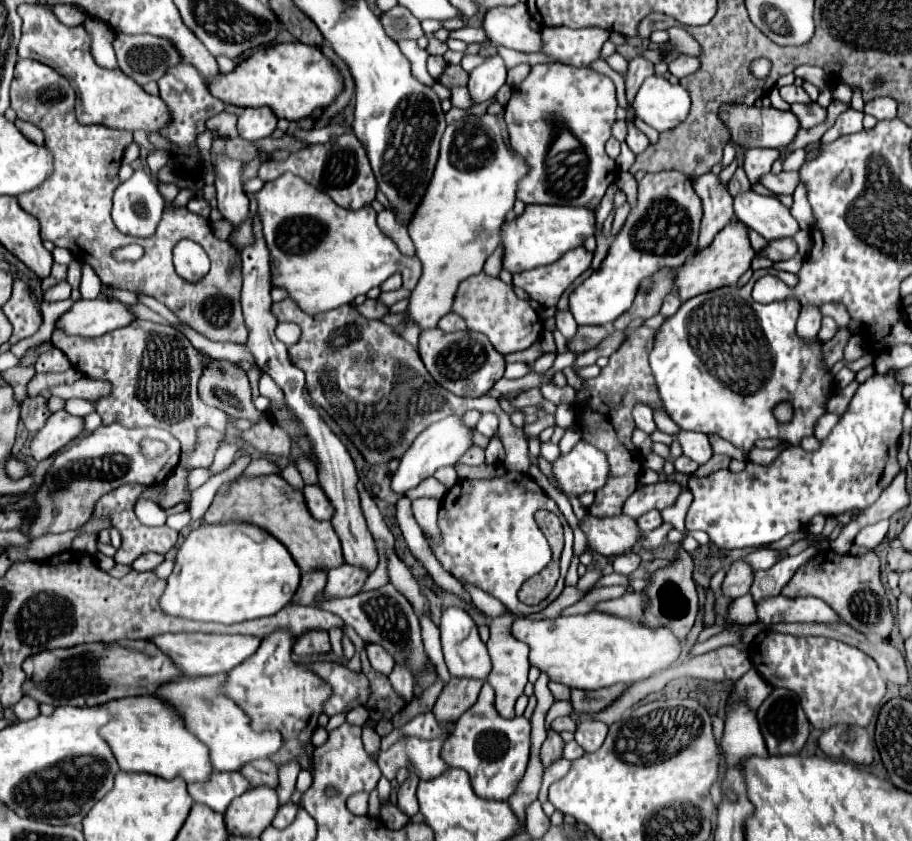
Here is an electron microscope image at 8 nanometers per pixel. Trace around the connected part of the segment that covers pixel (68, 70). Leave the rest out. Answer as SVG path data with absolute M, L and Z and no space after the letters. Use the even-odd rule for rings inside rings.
M23 3L17 7L23 19L23 37L19 43L19 57L37 59L71 81L77 93L75 113L81 123L101 123L107 127L127 131L159 131L169 121L169 111L161 97L153 97L143 91L141 85L131 81L121 69L105 69L95 63L91 55L91 37L83 25L67 27L55 13L39 3Z

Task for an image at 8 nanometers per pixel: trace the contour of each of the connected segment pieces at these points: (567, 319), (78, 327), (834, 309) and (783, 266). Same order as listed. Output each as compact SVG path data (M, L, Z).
M555 311L555 323L557 323L557 329L563 333L565 339L571 339L577 331L577 323L573 319L573 315L569 311Z
M102 297L94 300L80 299L55 321L55 329L65 331L67 335L94 338L125 327L133 319L135 317L129 313L128 306L119 301L110 302Z
M825 303L825 305L821 305L819 309L821 309L823 315L831 315L831 317L837 321L839 327L849 325L849 319L851 319L851 317L849 317L849 311L847 311L847 307L845 307L843 303Z
M795 255L795 257L791 257L791 259L783 261L783 263L773 263L775 269L779 269L779 271L791 271L791 273L797 273L801 269L801 265L803 265L803 257L801 255Z

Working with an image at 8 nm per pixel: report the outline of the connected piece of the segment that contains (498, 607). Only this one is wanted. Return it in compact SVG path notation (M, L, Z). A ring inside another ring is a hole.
M465 585L465 589L471 593L473 601L485 611L485 615L489 615L489 619L501 617L503 613L507 613L507 609L505 609L505 607L501 605L501 601L497 601L495 597L491 597L491 595L487 595L487 593L475 589L475 587L469 587L469 585Z

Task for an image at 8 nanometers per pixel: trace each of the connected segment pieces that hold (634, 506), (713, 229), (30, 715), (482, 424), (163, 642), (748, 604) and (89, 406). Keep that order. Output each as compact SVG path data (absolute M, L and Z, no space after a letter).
M659 481L659 483L653 483L653 485L643 485L641 489L637 489L627 499L623 513L629 515L631 519L637 519L651 509L661 511L665 507L675 505L681 491L683 491L683 487L675 481Z
M701 175L693 181L695 191L703 201L703 219L699 229L699 245L697 253L711 245L713 237L735 217L733 213L733 197L729 195L727 187L723 187L717 175Z
M23 697L15 707L11 707L13 713L19 717L19 721L29 721L39 715L39 703L31 701L31 697Z
M483 413L477 423L477 431L487 437L493 437L497 433L497 417L493 413Z
M163 633L157 637L151 637L151 641L167 657L171 657L171 661L177 669L181 669L189 677L227 673L229 669L237 667L247 657L251 657L251 653L255 653L255 649L261 645L261 639L257 639L257 637L213 635L213 633Z
M747 593L739 599L733 601L733 607L731 607L731 621L739 621L739 623L749 623L749 621L755 621L757 619L757 613L755 613L755 601L753 597Z
M69 399L69 401L67 401L67 405L65 405L65 409L67 409L69 413L75 413L75 415L85 417L85 415L89 415L89 413L93 413L93 411L95 411L95 405L93 405L93 401Z

